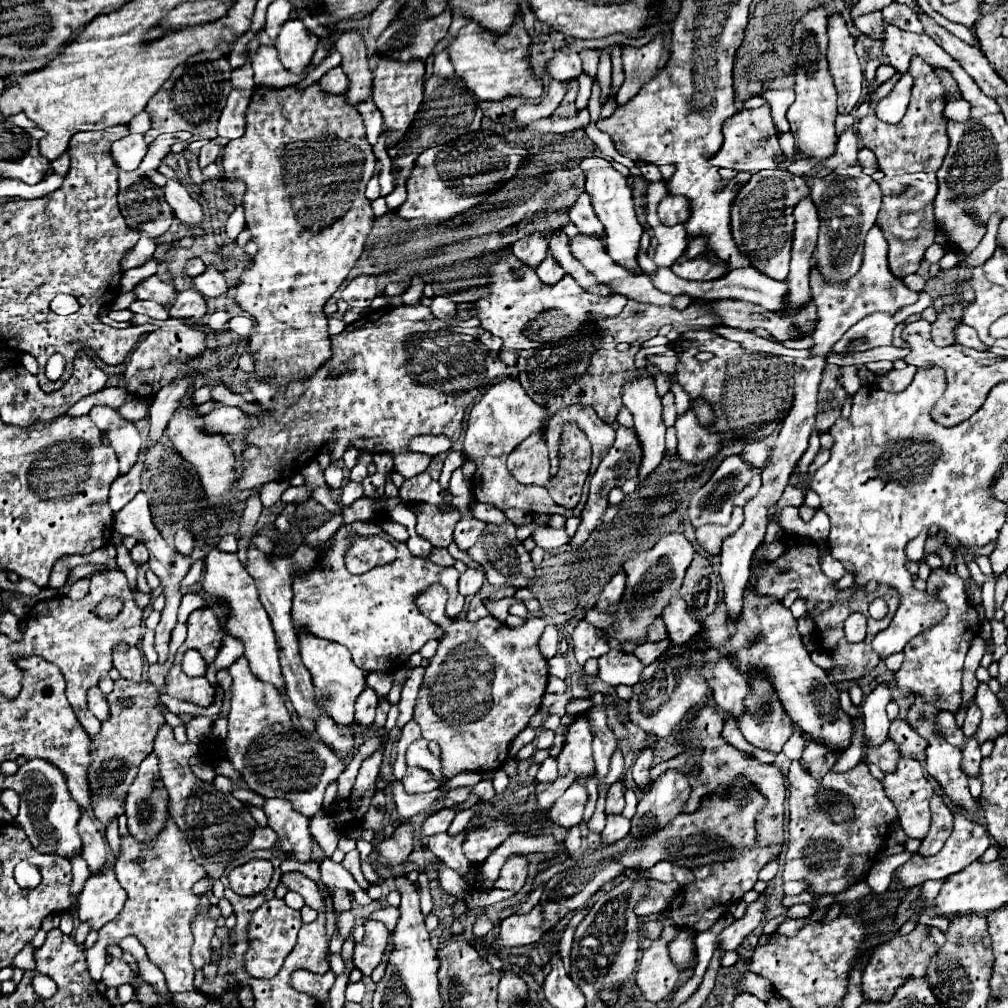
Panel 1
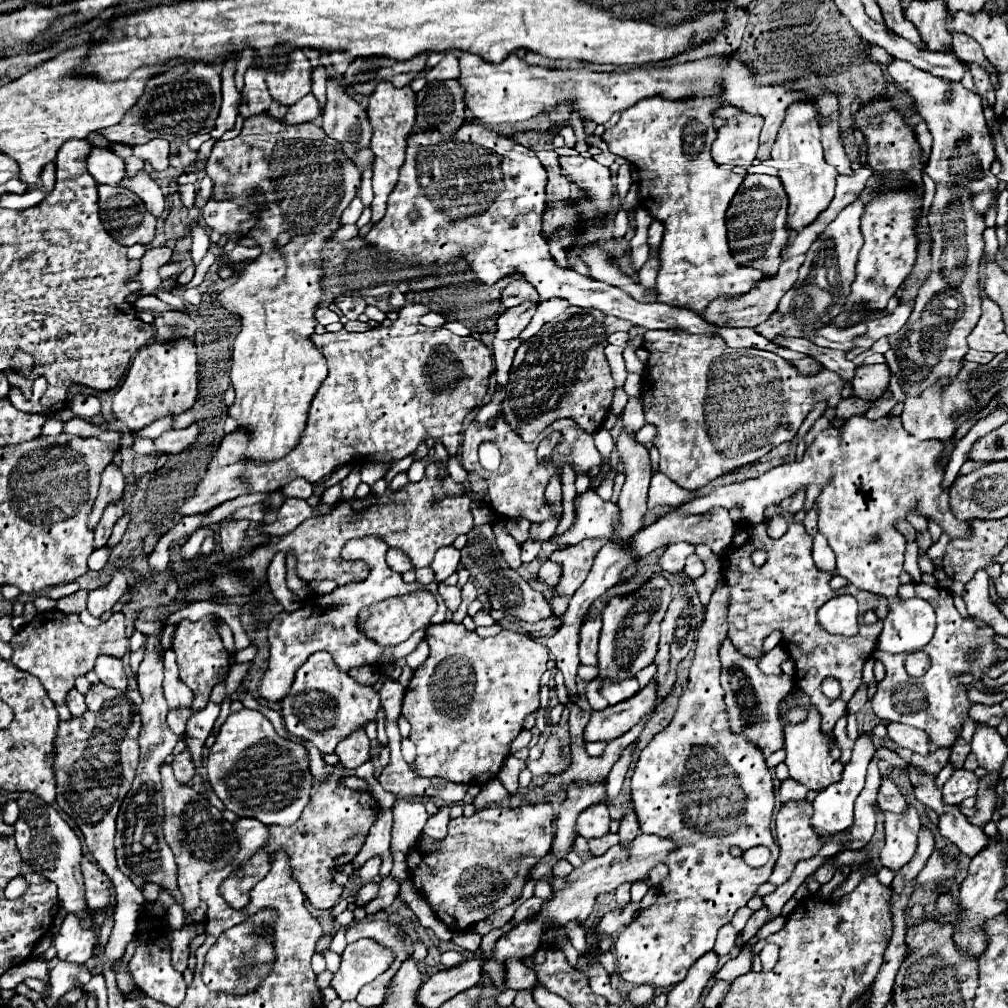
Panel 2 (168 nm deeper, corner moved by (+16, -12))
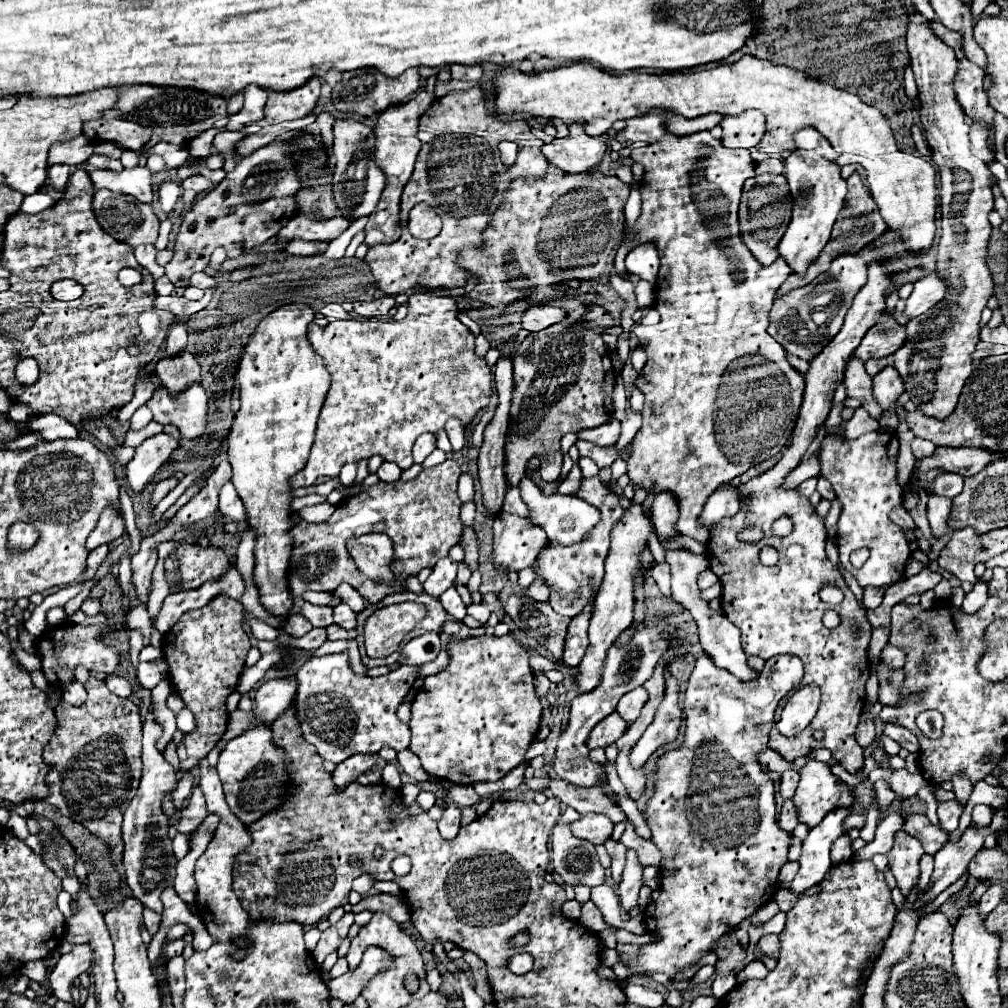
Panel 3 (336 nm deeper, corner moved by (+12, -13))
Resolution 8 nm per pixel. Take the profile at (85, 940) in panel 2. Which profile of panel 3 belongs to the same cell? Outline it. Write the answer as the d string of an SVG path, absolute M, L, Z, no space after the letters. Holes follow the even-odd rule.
M76 944L72 952L62 954L50 972L50 994L64 1002L72 1002L72 994L70 994L72 982L80 974L88 972L92 958L94 954L90 944Z

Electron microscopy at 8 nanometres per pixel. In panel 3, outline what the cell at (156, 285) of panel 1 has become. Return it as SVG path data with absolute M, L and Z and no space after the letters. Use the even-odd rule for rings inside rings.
M182 350L176 356L162 356L156 362L156 372L168 390L182 390L188 382L200 382L200 364L190 350Z

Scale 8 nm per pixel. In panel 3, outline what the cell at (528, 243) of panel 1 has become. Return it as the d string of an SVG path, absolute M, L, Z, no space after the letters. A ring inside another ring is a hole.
M546 302L540 304L532 304L522 312L522 328L528 332L540 332L556 322L560 322L566 316L564 310L554 308Z

